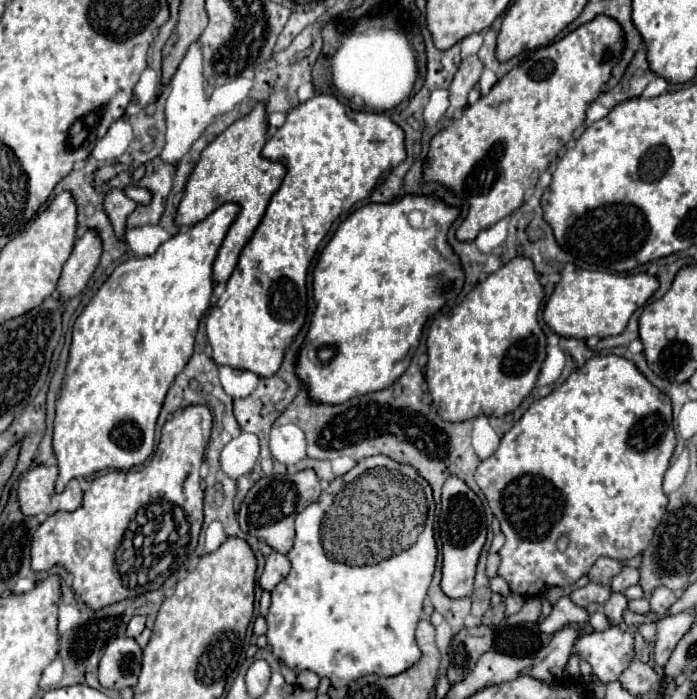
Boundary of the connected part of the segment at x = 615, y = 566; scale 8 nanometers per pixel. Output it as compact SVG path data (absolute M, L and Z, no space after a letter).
M600 557L600 559L592 565L592 569L590 569L590 573L588 573L588 579L590 579L592 583L610 585L612 577L618 575L620 571L622 571L622 563L620 563L620 561L610 559L610 557Z

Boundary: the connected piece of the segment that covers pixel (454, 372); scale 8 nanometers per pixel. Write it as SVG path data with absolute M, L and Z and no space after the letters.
M514 257L496 273L480 281L458 307L430 323L426 385L434 405L438 407L438 415L444 421L458 423L480 415L502 417L514 411L534 389L540 365L546 359L546 337L538 325L538 309L542 299L544 289L538 281L532 261L526 257Z

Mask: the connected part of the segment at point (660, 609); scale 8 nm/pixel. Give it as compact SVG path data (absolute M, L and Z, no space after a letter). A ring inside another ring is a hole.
M658 587L652 597L650 597L650 607L652 607L652 613L656 615L666 615L668 613L668 607L672 607L672 603L676 601L676 595L666 589L666 587Z

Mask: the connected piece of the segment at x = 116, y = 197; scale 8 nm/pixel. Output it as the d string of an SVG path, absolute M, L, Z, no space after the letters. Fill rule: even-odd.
M112 189L108 191L108 195L104 197L104 211L108 215L108 219L114 225L114 231L118 237L124 235L124 227L126 227L126 219L128 215L136 209L136 203L132 199L128 199L120 189Z

